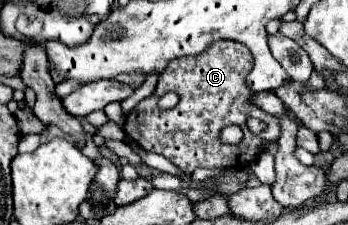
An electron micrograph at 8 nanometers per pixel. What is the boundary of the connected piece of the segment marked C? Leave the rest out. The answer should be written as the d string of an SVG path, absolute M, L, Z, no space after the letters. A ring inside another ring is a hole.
M217 40L203 54L173 58L167 64L167 70L159 74L155 94L141 100L127 114L123 130L143 150L165 156L183 172L191 174L199 166L243 170L257 158L259 144L263 140L277 140L281 134L281 120L253 104L253 96L257 92L253 92L245 82L251 70L251 50L235 40ZM169 90L179 94L179 104L171 112L163 112L157 108L157 98ZM247 116L253 116L265 124L261 136L251 134L251 130L247 128ZM229 124L237 124L243 130L243 140L235 146L225 146L219 140L221 128Z

